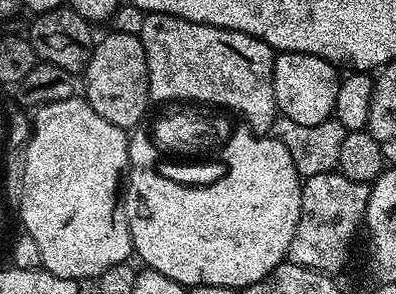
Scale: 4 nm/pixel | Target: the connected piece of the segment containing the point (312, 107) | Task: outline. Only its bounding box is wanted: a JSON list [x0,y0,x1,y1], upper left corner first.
[273,52,341,124]

